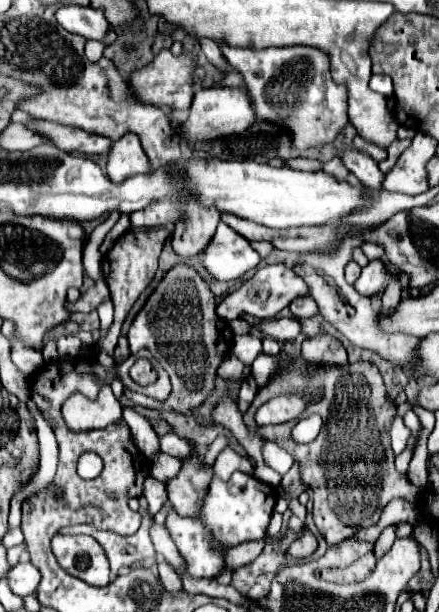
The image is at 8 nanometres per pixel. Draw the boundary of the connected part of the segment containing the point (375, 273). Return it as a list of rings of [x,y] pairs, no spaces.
[[[383,259],[369,261],[369,265],[363,267],[361,277],[355,281],[355,289],[361,295],[371,297],[385,285],[387,277],[389,277],[389,263],[387,261],[383,261]]]

